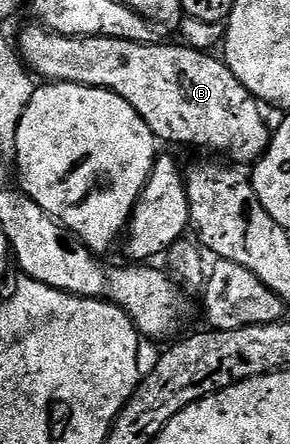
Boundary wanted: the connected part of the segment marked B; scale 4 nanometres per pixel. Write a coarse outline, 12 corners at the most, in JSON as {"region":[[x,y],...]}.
{"region":[[20,34],[33,75],[113,90],[161,143],[255,163],[261,103],[187,44]]}

